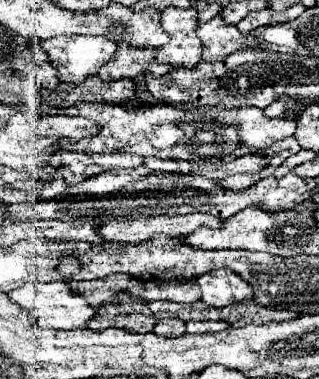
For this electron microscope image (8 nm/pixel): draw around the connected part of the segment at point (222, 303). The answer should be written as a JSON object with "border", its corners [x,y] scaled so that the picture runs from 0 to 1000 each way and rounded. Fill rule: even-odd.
{"border":[[[683,710],[621,736],[633,763],[633,794],[658,810],[708,810],[734,794],[790,789],[784,752],[721,710]]]}

